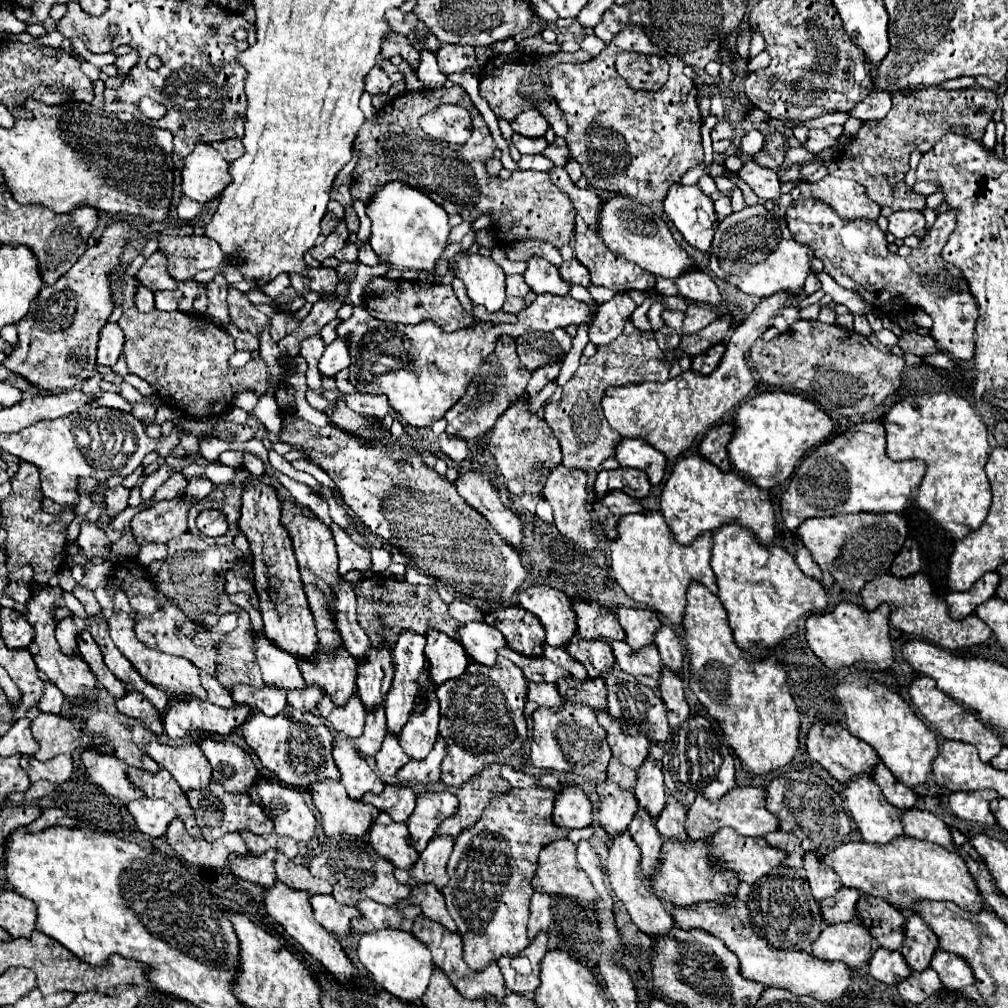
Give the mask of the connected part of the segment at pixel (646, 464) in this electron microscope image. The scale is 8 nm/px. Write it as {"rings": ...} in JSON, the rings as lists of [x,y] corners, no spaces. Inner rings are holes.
{"rings":[[[623,438],[615,446],[615,458],[617,458],[619,466],[639,468],[639,470],[647,472],[651,484],[661,482],[661,478],[665,474],[665,466],[667,466],[665,456],[639,438]]]}

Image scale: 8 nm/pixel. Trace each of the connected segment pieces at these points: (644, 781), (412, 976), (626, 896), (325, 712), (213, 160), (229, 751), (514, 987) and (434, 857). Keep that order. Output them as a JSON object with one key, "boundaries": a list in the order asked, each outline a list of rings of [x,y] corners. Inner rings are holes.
{"boundaries":[[[[657,742],[649,744],[649,756],[647,760],[639,766],[637,774],[637,784],[635,784],[635,796],[639,800],[639,806],[647,808],[651,816],[659,816],[667,802],[665,794],[665,784],[663,784],[663,770],[661,770],[661,756],[663,748]]],[[[383,928],[383,930],[361,934],[357,944],[357,956],[361,964],[371,972],[373,980],[403,1002],[413,1002],[423,996],[431,972],[435,968],[431,950],[425,944],[421,944],[421,940],[415,938],[411,932],[399,928]]],[[[625,830],[623,834],[615,836],[609,842],[609,856],[607,856],[607,878],[611,884],[611,890],[617,894],[617,898],[623,902],[623,906],[627,908],[633,924],[645,932],[651,940],[659,940],[661,936],[667,936],[667,932],[675,926],[671,914],[667,912],[665,904],[655,896],[655,892],[651,892],[649,880],[645,880],[641,876],[641,852],[639,846],[635,844],[633,836],[629,834],[629,830]]],[[[357,692],[347,700],[345,706],[337,706],[329,694],[323,694],[317,710],[337,732],[345,732],[349,738],[357,738],[363,732],[367,710]]],[[[199,144],[183,160],[183,194],[195,202],[211,202],[231,182],[229,164],[209,144]]],[[[203,738],[199,742],[203,754],[213,766],[213,780],[223,784],[229,792],[247,792],[249,786],[257,780],[257,768],[251,756],[237,744],[225,740]]],[[[539,932],[519,956],[501,956],[499,966],[505,986],[511,992],[531,994],[539,986],[539,960],[547,952],[547,934]]],[[[433,836],[431,844],[427,844],[427,848],[419,854],[419,860],[407,870],[397,868],[395,878],[407,886],[433,882],[441,890],[449,880],[445,866],[447,866],[447,860],[451,856],[451,850],[453,850],[451,836]]]]}

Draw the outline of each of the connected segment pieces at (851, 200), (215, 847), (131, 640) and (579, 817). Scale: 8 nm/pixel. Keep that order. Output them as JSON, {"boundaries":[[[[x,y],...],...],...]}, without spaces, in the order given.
{"boundaries":[[[[831,174],[823,176],[819,182],[801,186],[797,184],[791,190],[793,200],[803,200],[803,198],[819,198],[821,202],[829,204],[835,208],[835,212],[845,218],[845,220],[877,220],[879,218],[879,204],[871,202],[867,196],[867,190],[855,182],[855,180],[845,180],[845,178],[835,178]]],[[[175,818],[167,828],[167,840],[171,848],[181,854],[187,864],[197,864],[201,868],[219,868],[225,866],[231,852],[245,854],[247,848],[239,832],[225,834],[215,842],[207,842],[201,836],[189,836],[183,822]]],[[[117,590],[115,596],[113,596],[113,604],[115,604],[115,610],[109,618],[109,630],[111,630],[111,640],[115,642],[115,646],[123,652],[123,656],[135,666],[135,670],[147,678],[151,684],[163,688],[167,694],[171,696],[179,696],[179,698],[185,698],[185,696],[199,696],[201,700],[207,700],[207,694],[199,682],[199,668],[195,664],[191,664],[189,660],[181,658],[181,656],[173,656],[173,654],[165,654],[165,652],[159,652],[155,648],[149,648],[145,646],[137,634],[135,634],[135,610],[131,608],[129,604],[129,598],[123,590]]],[[[563,782],[555,794],[553,818],[563,828],[585,828],[593,820],[593,802],[589,794],[573,782]]]]}

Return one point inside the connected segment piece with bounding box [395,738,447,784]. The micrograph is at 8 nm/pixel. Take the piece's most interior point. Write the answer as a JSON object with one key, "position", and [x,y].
{"position":[427,770]}

